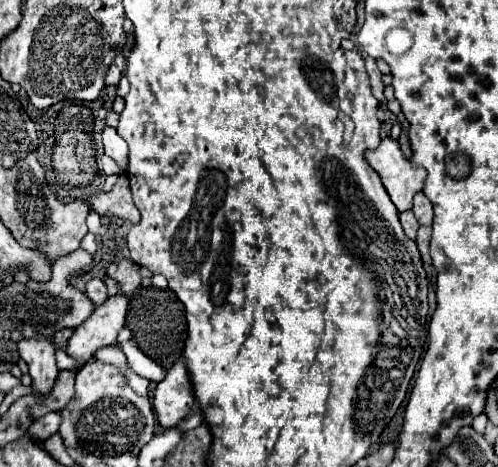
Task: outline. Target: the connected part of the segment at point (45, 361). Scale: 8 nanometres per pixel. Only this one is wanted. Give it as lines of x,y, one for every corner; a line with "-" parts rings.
33,337
27,341
19,341
19,355
29,367
33,395
47,397
49,389
53,389
53,381
57,379
57,365
55,365
55,347
51,337

